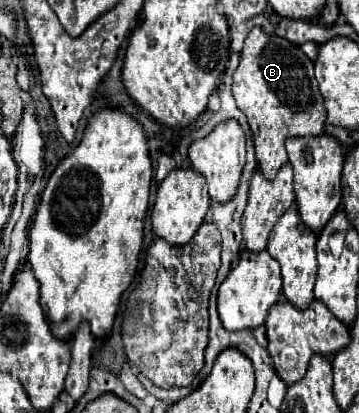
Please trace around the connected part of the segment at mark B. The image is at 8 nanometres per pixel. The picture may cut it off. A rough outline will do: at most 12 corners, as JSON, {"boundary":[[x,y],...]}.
{"boundary":[[254,27],[232,93],[258,169],[288,165],[288,137],[324,133],[314,63]]}

